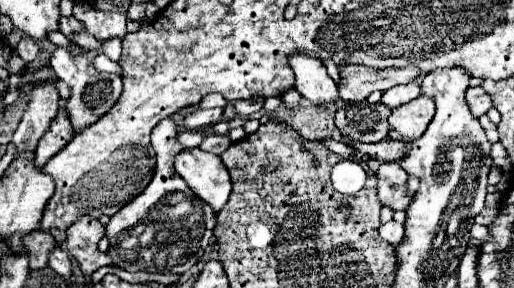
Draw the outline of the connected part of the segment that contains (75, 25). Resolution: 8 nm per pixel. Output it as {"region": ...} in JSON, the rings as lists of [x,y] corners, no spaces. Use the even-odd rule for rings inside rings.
{"region":[[[61,16],[61,26],[59,26],[59,30],[61,30],[65,36],[71,36],[71,34],[75,34],[75,32],[81,32],[83,26],[81,26],[81,22],[75,20],[73,16],[71,16],[71,18]]]}

